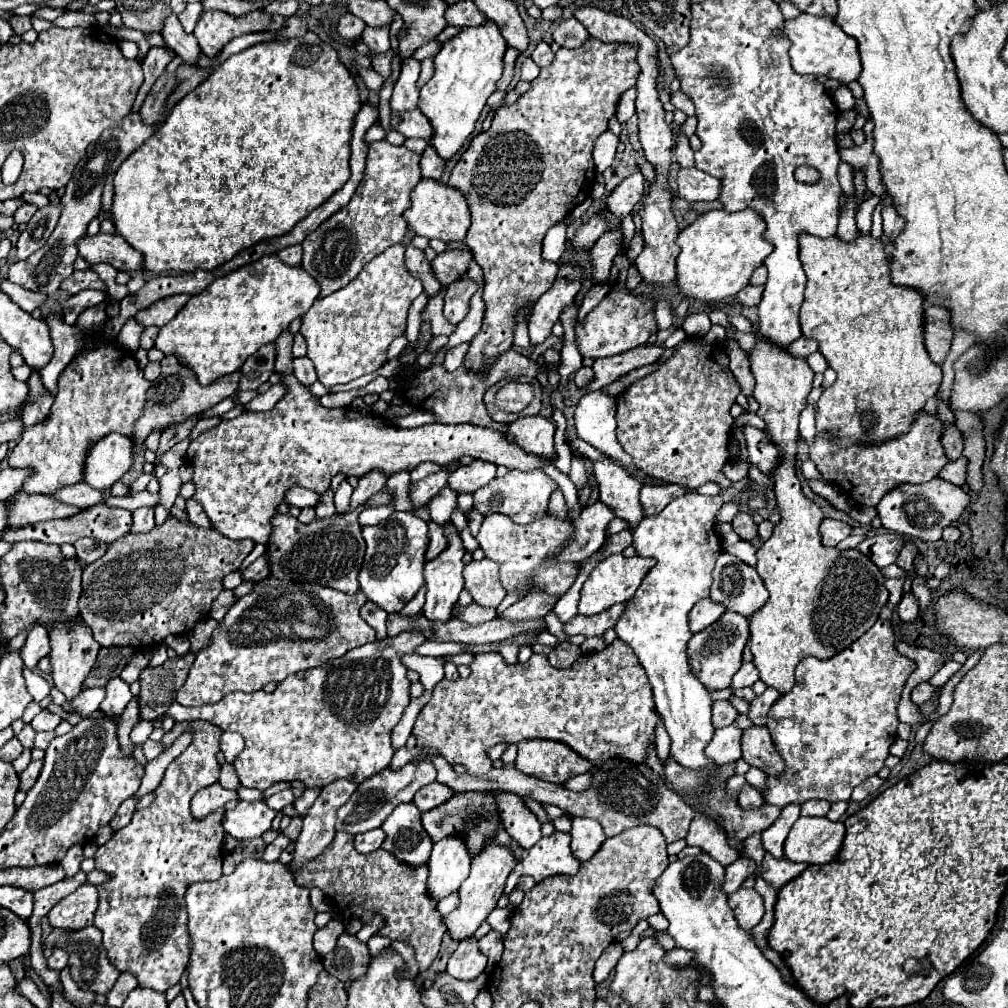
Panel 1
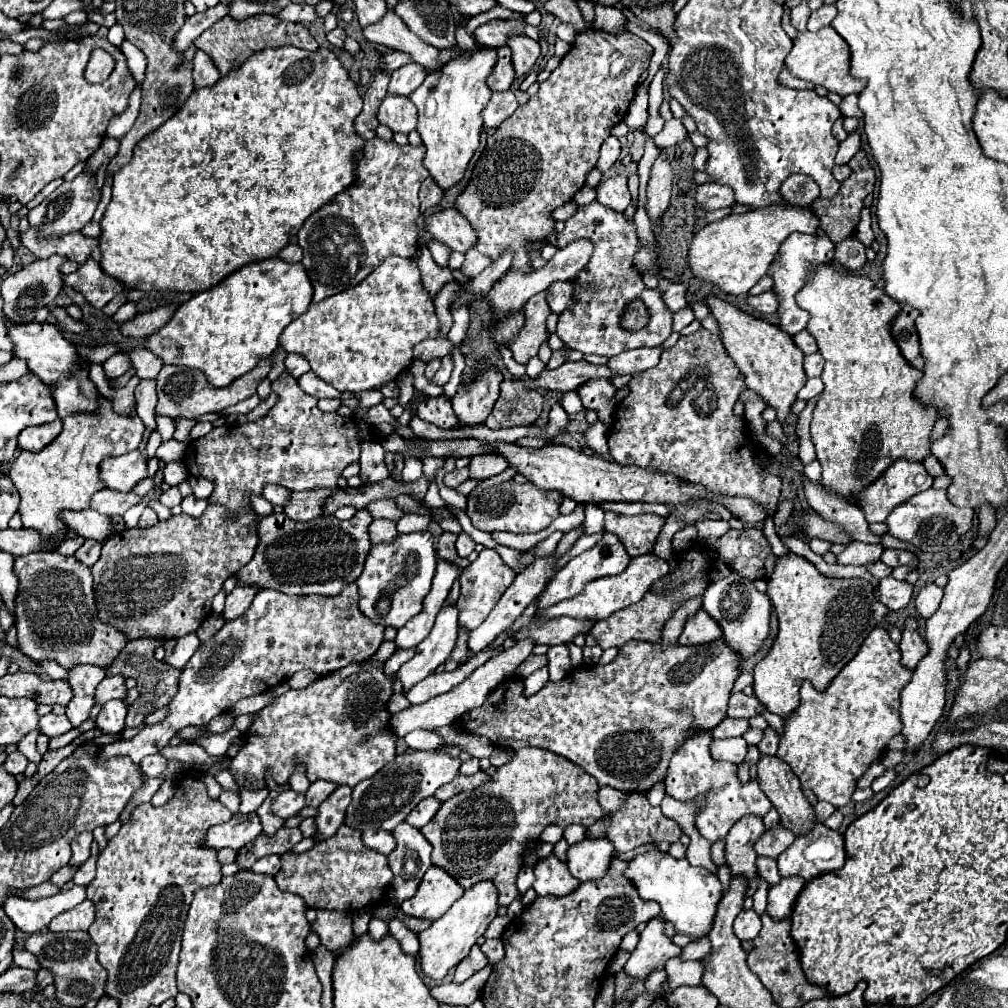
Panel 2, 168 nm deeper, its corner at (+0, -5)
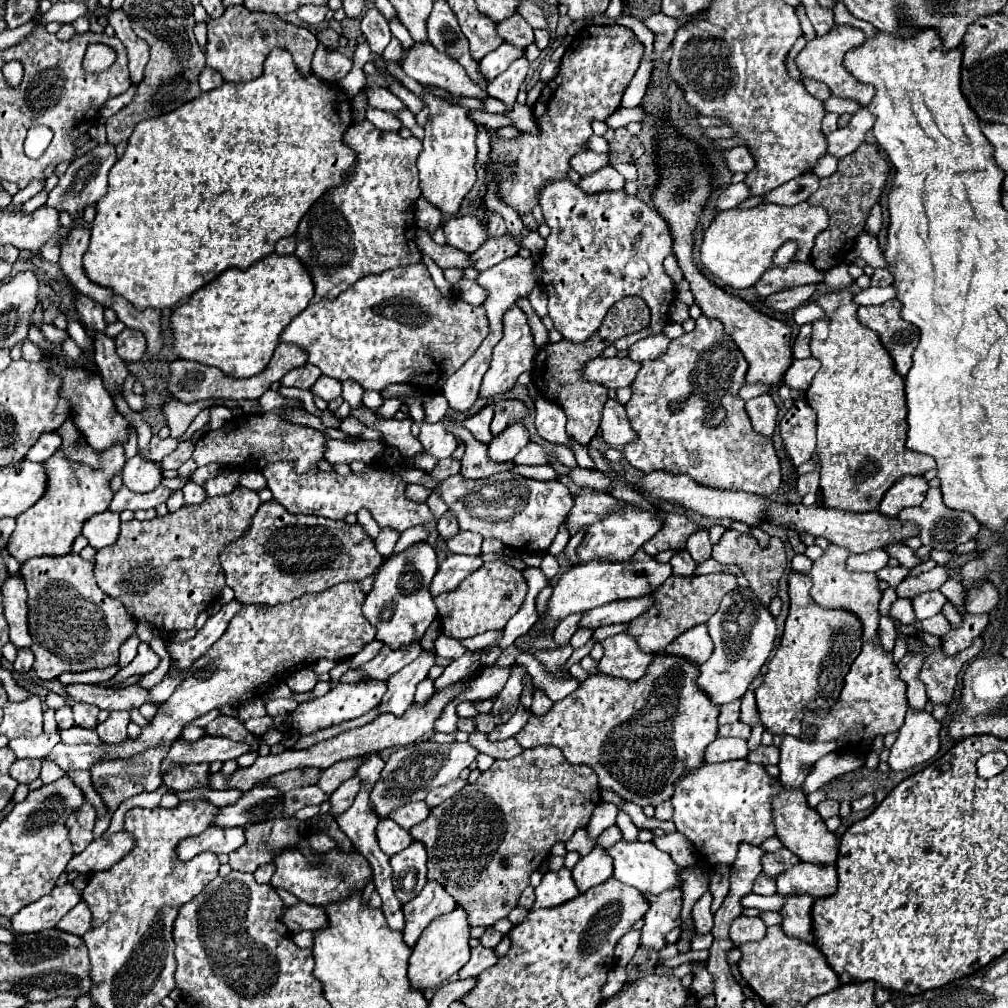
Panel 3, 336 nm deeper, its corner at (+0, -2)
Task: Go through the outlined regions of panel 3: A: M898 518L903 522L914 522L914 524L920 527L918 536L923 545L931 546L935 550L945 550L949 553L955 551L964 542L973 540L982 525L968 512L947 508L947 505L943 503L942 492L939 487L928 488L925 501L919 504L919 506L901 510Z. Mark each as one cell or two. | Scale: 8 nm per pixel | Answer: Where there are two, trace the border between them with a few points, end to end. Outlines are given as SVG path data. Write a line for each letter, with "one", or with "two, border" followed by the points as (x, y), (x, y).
A: one

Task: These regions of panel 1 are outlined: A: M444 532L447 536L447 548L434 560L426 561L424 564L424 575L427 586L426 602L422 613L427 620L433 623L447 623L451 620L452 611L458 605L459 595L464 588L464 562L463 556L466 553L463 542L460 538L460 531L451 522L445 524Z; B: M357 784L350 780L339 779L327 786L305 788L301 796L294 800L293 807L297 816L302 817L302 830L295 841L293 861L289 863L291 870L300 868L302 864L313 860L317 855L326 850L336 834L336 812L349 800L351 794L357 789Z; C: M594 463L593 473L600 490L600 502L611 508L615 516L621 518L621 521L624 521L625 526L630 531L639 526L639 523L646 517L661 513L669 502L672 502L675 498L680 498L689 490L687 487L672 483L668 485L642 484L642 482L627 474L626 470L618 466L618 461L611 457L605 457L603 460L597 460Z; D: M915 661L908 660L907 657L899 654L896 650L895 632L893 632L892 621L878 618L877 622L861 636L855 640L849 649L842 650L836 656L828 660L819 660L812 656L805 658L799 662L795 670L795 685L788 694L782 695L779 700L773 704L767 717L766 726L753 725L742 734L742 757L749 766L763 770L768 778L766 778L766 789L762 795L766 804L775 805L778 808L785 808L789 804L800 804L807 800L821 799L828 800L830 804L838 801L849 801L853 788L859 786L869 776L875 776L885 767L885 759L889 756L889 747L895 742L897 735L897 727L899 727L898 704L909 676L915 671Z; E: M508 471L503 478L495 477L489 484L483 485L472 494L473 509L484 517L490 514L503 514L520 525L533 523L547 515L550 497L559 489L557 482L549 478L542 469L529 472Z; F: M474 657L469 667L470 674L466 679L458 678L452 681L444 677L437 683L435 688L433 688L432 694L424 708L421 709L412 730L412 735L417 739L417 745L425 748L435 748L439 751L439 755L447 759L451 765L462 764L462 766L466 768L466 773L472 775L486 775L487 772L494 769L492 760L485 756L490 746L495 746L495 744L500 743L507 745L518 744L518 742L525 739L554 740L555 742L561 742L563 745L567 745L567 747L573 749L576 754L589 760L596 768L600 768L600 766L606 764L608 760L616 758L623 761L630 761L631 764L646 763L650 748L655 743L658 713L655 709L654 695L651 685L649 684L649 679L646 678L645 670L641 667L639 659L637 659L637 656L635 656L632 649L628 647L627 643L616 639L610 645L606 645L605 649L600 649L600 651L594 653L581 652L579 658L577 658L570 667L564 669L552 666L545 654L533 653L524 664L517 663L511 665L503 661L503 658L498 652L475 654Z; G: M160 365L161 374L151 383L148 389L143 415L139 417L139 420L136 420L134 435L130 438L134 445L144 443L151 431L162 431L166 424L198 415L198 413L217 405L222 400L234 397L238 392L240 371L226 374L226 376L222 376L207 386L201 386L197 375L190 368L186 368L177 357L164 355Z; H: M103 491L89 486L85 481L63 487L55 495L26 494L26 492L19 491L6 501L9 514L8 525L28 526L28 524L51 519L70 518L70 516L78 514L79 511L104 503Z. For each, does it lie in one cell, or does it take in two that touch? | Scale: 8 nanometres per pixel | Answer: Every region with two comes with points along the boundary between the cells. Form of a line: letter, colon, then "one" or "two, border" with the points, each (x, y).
A: one
B: two, border (322, 787), (318, 796), (302, 817)
C: two, border (643, 484), (640, 487), (638, 499), (645, 517)
D: two, border (766, 726), (774, 748), (785, 765), (779, 775), (768, 777)
E: one
F: one
G: one
H: two, border (52, 497), (75, 505), (80, 510)

